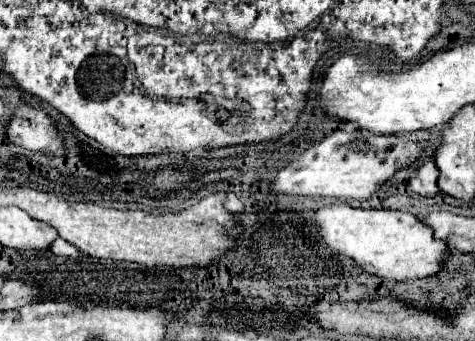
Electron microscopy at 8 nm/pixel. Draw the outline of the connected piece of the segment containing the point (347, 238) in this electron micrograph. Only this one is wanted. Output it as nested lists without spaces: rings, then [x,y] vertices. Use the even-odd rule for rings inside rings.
[[[334,203],[314,211],[314,227],[326,249],[354,259],[366,273],[382,279],[404,281],[434,275],[440,269],[444,251],[448,251],[444,241],[434,239],[430,227],[406,211],[356,209],[346,203]]]

